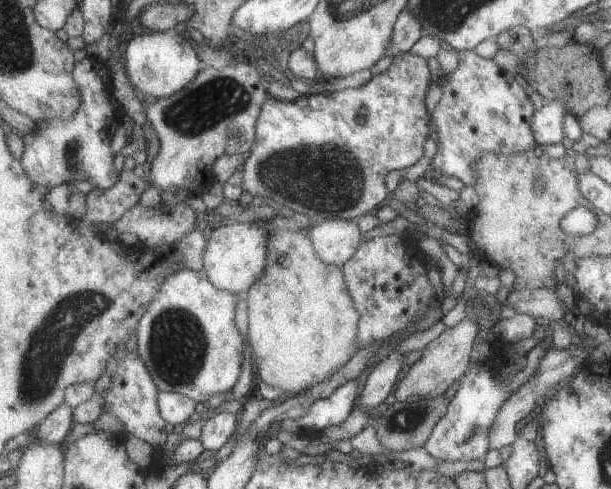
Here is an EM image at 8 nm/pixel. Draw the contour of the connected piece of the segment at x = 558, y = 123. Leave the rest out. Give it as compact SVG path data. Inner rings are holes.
M565 101L545 102L540 110L533 114L530 126L535 142L546 146L562 142L564 138L564 116L571 114Z

